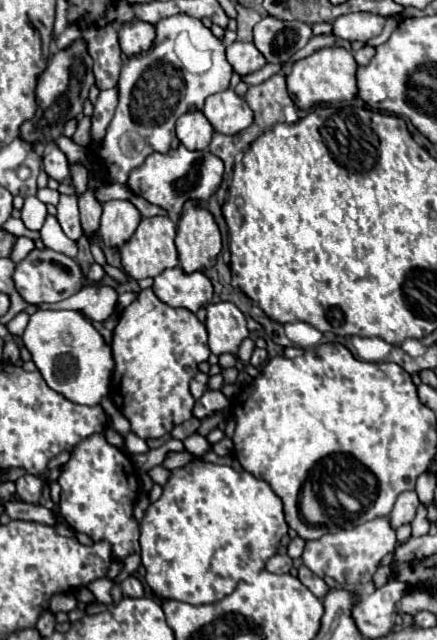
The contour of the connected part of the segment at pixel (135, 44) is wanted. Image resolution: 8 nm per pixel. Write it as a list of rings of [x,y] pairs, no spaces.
[[[133,20],[133,24],[123,26],[119,30],[119,44],[123,54],[127,56],[135,56],[149,50],[153,40],[155,40],[155,28],[141,20]]]

